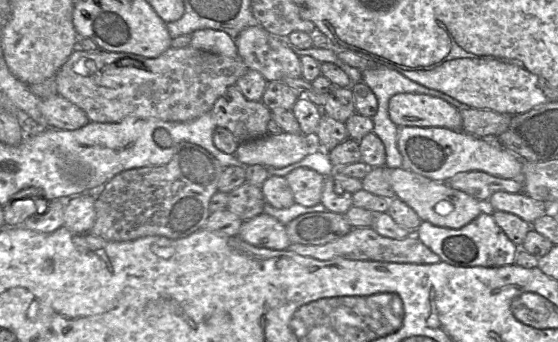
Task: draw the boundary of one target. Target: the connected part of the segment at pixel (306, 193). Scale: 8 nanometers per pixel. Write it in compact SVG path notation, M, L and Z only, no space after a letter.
M309 168L292 170L285 177L293 193L295 203L312 207L321 203L325 177Z

